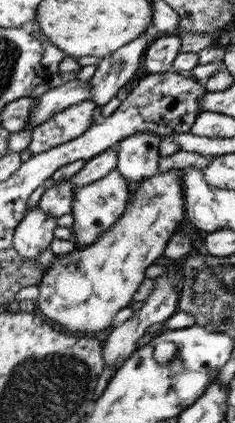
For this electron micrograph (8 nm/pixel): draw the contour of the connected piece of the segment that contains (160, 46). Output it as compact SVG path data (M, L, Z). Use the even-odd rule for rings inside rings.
M172 33L161 36L146 49L144 67L151 74L167 72L180 54L181 37Z

